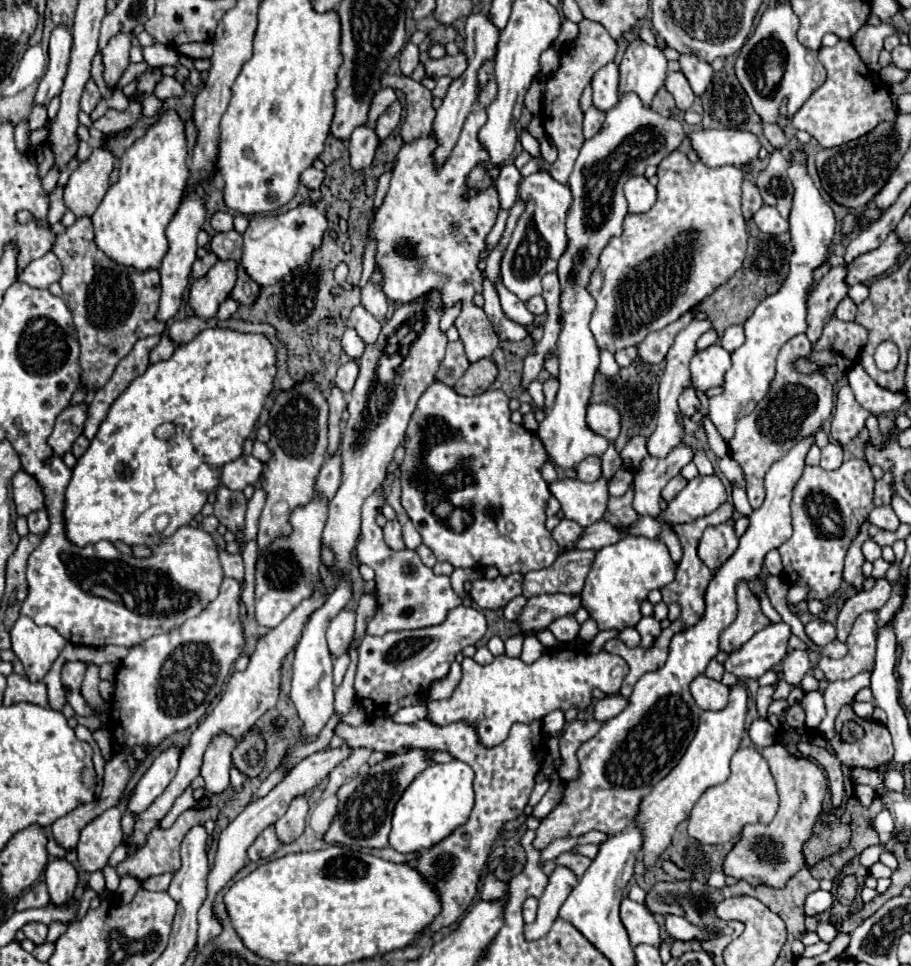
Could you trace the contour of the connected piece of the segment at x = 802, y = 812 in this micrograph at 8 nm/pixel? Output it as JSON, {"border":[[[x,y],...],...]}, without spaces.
{"border":[[[778,743],[762,749],[762,757],[768,761],[770,771],[774,775],[780,795],[780,809],[768,825],[754,823],[742,829],[740,839],[724,859],[724,873],[738,881],[740,879],[748,881],[754,887],[768,885],[774,889],[782,889],[786,887],[788,879],[794,877],[800,869],[808,869],[802,847],[812,837],[814,825],[820,817],[818,811],[820,793],[814,795],[814,791],[820,791],[820,783],[828,783],[828,781],[820,765],[810,763],[810,759],[806,757],[790,755],[784,746]]]}

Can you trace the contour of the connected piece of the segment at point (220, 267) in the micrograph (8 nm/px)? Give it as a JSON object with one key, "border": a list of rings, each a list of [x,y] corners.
{"border":[[[218,261],[204,279],[196,279],[190,287],[190,307],[196,317],[210,319],[216,315],[220,303],[230,297],[236,283],[236,263]]]}

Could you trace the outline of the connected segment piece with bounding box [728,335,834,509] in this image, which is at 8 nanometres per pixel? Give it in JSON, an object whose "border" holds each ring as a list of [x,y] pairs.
{"border":[[[806,335],[792,337],[778,355],[778,367],[776,367],[776,379],[772,381],[772,391],[768,397],[752,411],[752,415],[742,417],[736,427],[736,435],[732,443],[728,443],[730,455],[734,453],[734,459],[742,465],[748,481],[748,499],[754,509],[758,509],[764,501],[764,477],[772,463],[782,459],[796,443],[810,435],[814,435],[824,421],[830,417],[832,411],[832,397],[834,397],[834,385],[826,379],[822,371],[814,371],[810,375],[796,371],[794,363],[798,359],[810,357],[812,343]]]}

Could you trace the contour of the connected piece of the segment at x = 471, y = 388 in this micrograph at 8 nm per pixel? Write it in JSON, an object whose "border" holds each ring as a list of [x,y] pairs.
{"border":[[[482,359],[478,363],[472,363],[452,389],[464,397],[480,395],[490,389],[490,385],[496,379],[496,373],[498,373],[496,365],[490,359]]]}

